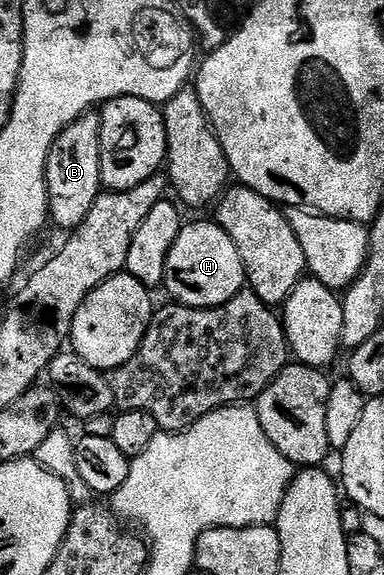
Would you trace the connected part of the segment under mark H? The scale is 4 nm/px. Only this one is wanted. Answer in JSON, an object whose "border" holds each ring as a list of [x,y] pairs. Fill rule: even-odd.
{"border":[[[212,219],[186,223],[175,238],[175,246],[167,254],[164,291],[169,291],[174,301],[188,308],[214,308],[223,306],[246,287],[243,258],[235,250],[235,242]]]}

